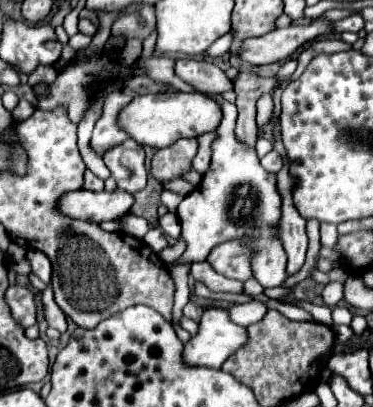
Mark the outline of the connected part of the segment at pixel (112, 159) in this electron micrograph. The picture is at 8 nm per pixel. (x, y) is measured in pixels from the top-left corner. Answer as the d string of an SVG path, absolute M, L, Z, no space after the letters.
M127 139L125 143L107 149L103 153L103 161L119 189L137 193L147 185L149 171L145 169L145 151L137 141Z

